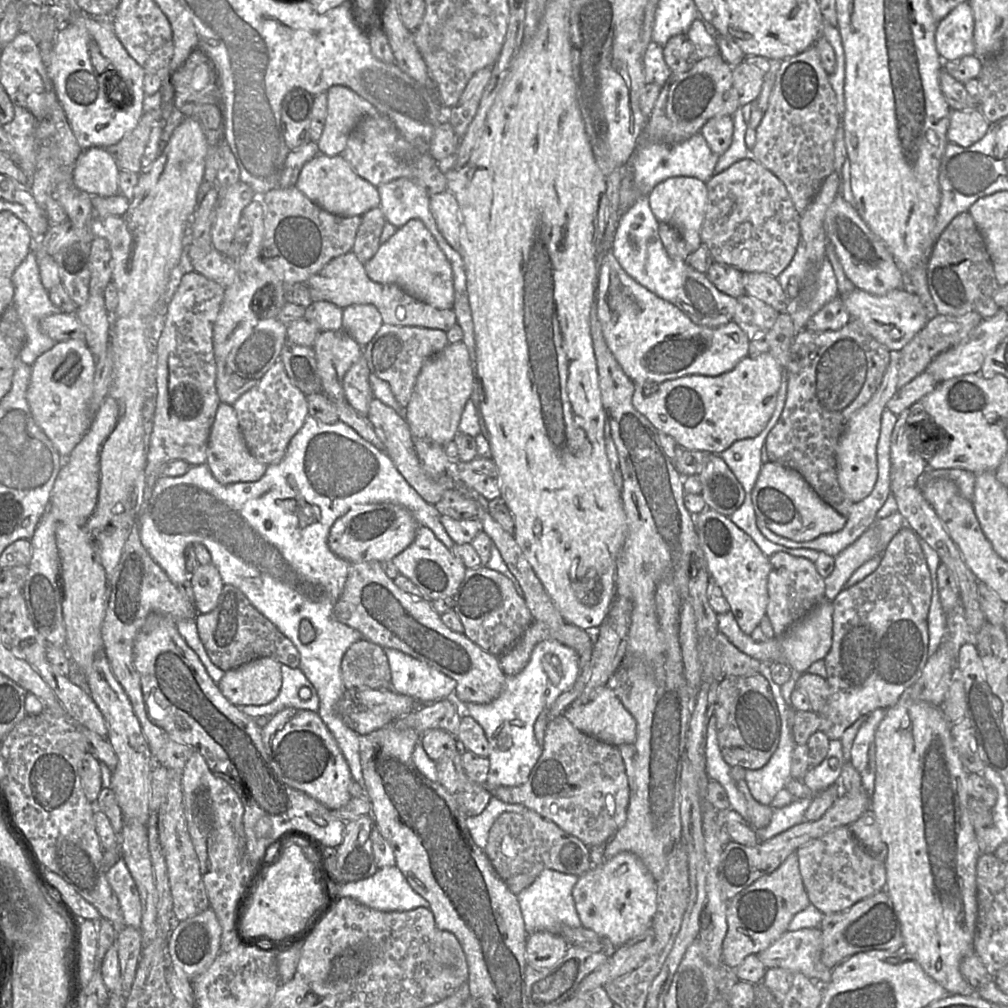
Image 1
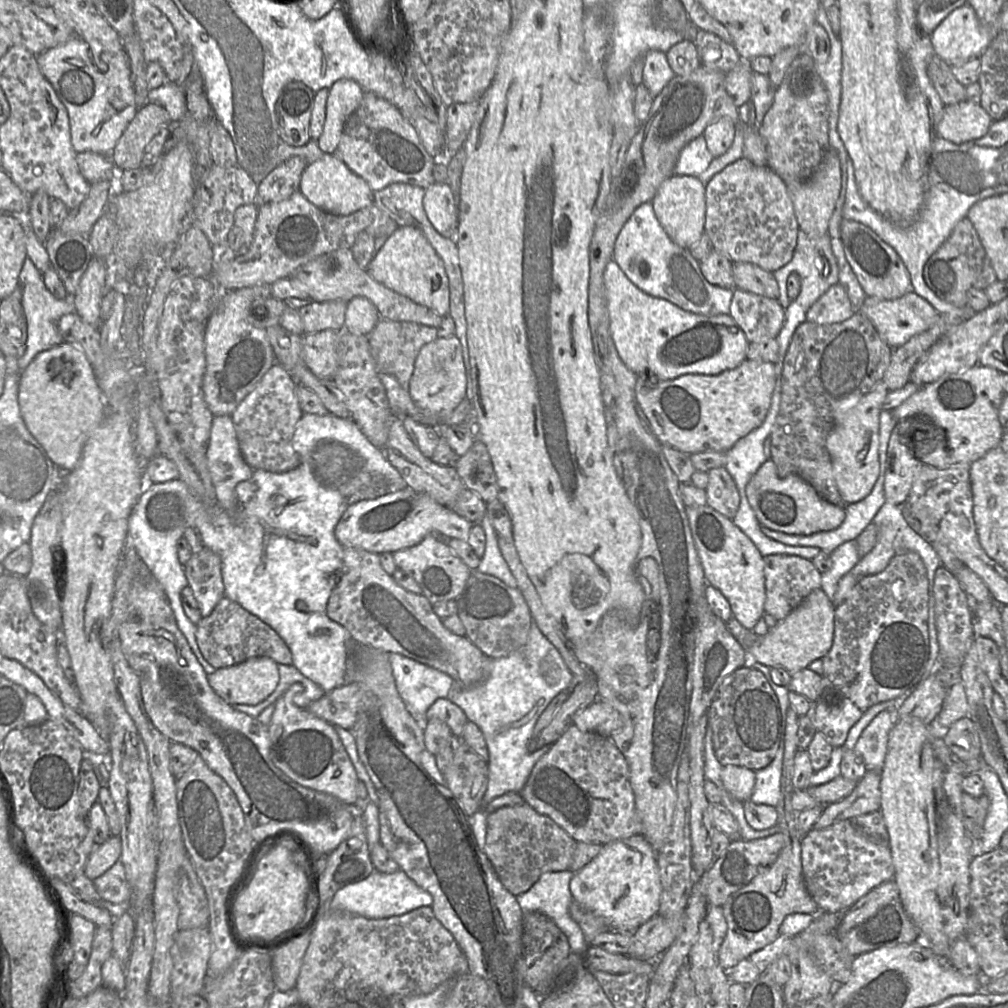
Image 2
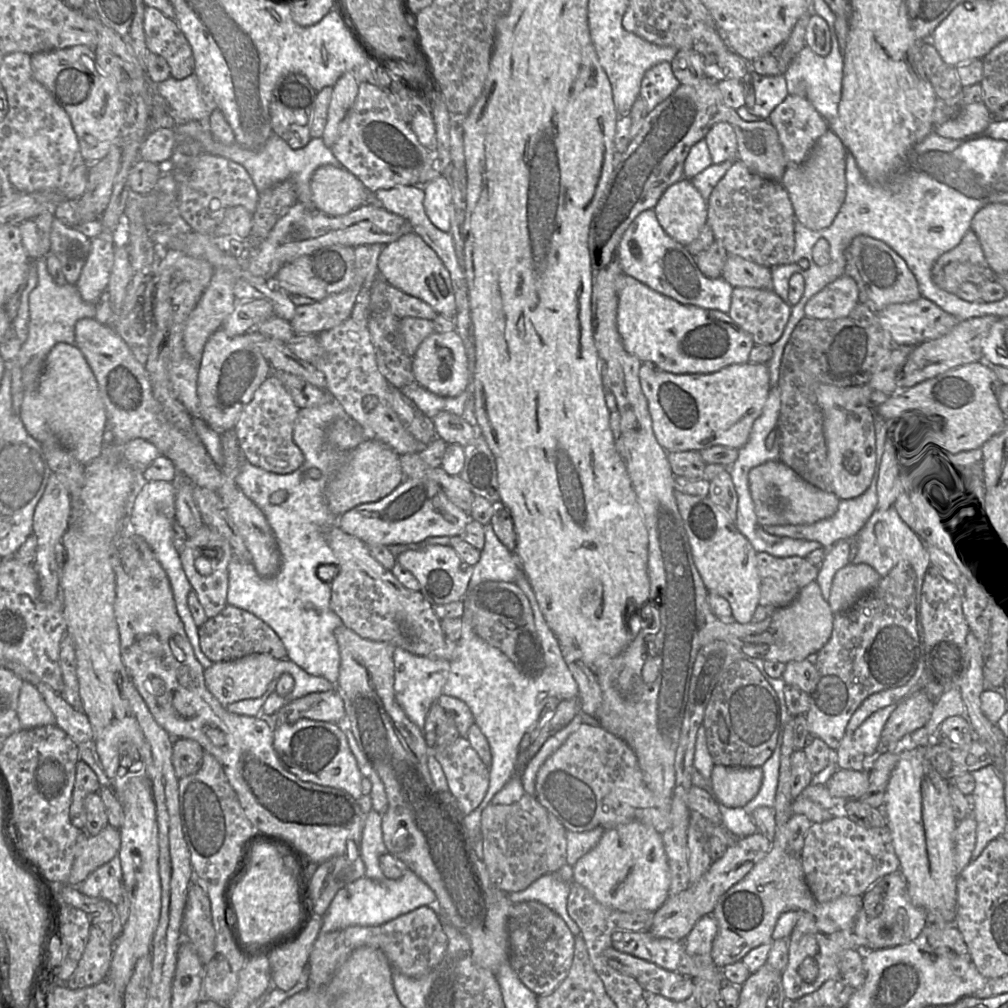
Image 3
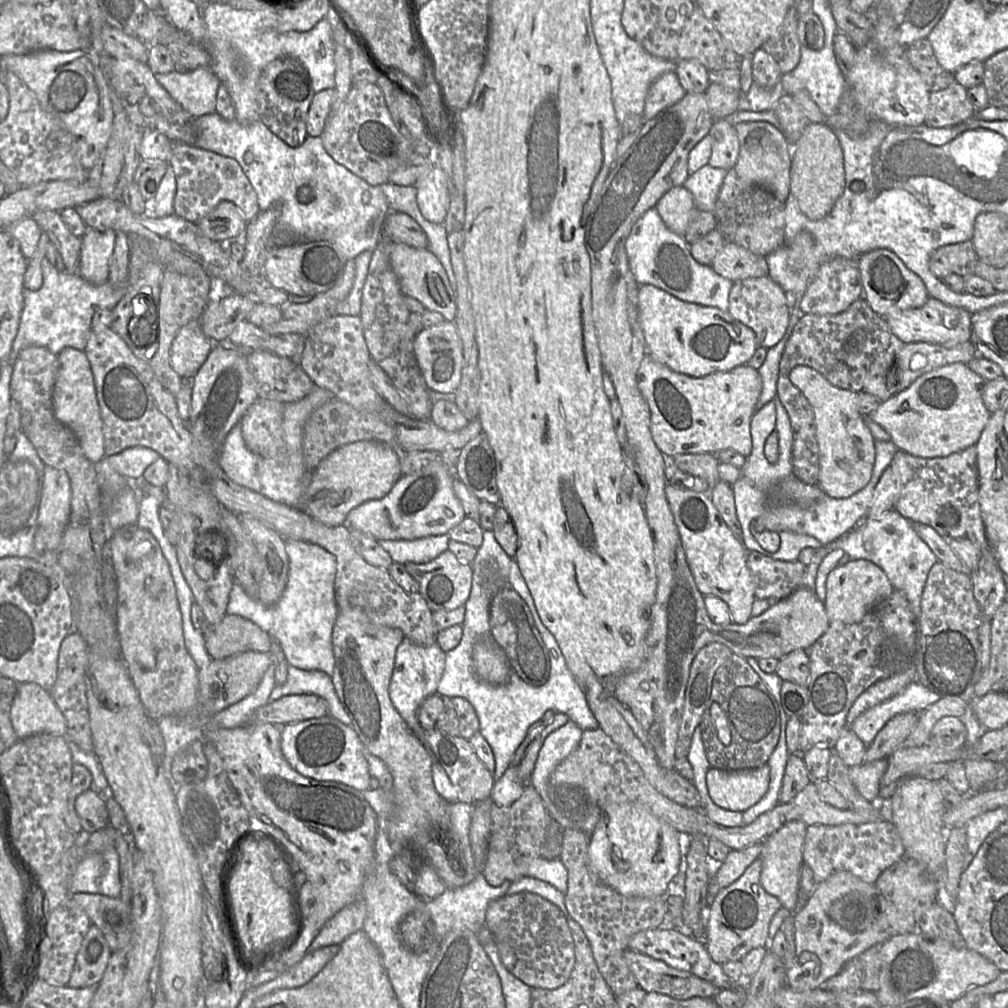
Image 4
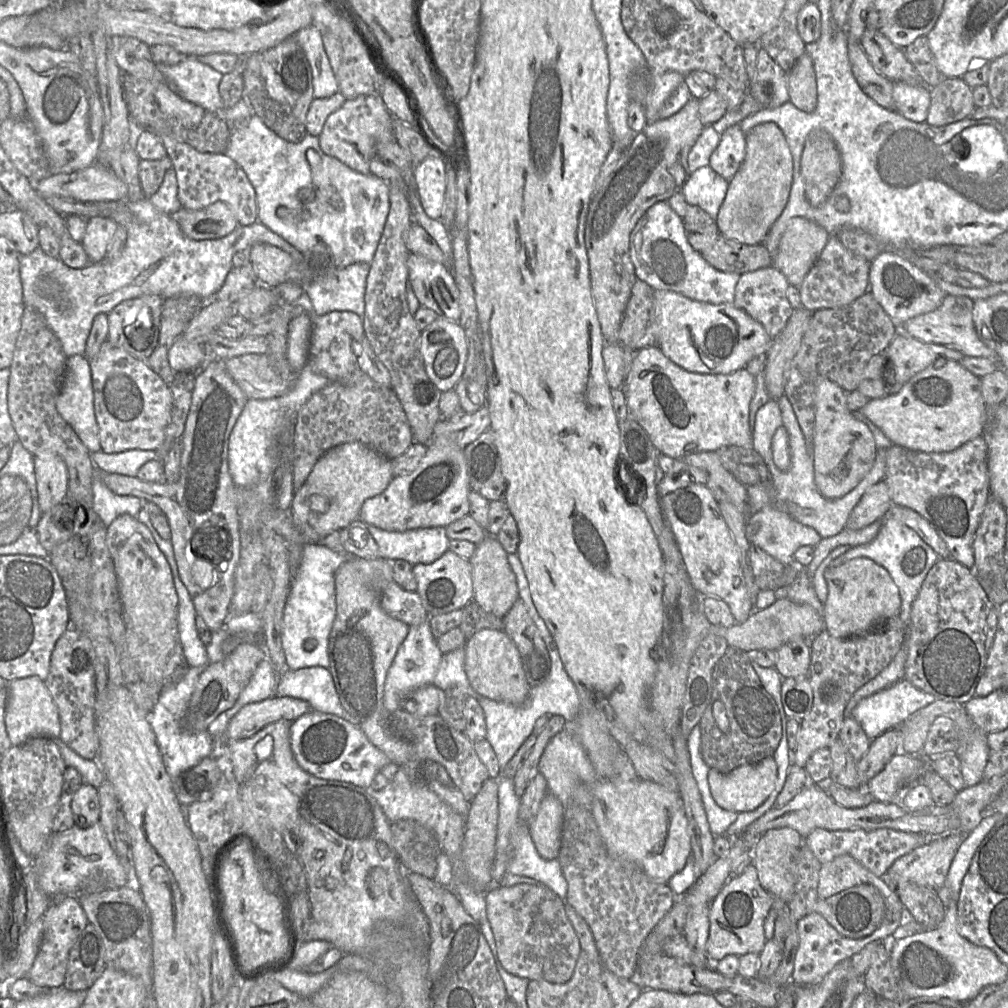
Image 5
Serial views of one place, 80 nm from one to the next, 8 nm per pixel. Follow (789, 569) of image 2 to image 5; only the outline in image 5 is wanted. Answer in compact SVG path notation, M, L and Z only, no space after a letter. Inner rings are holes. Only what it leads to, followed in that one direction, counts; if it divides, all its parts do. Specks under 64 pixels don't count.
M751 544L749 561L755 582L760 590L776 590L785 586L786 565L770 556L761 548Z

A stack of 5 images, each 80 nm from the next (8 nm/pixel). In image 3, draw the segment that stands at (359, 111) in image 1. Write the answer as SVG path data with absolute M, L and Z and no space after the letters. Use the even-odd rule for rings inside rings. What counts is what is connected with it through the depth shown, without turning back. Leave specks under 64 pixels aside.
M344 73L333 86L327 121L322 139L331 149L338 137L338 128L357 97L359 84L352 73Z

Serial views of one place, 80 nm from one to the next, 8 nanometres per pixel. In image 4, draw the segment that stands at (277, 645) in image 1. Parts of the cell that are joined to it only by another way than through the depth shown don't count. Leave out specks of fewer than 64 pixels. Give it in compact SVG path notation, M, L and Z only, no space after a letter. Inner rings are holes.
M226 614L218 624L209 625L203 637L211 659L224 659L246 651L269 653L272 643L269 633L250 620L233 614Z

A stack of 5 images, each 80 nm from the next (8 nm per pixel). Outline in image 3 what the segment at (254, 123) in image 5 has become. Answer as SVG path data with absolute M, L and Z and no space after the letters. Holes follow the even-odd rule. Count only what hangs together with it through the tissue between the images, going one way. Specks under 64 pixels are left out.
M204 120L199 121L178 121L176 134L181 138L187 138L196 141L204 152L213 155L222 156L240 164L249 174L258 193L283 182L292 180L296 185L297 201L306 206L313 206L311 199L310 182L314 172L321 166L333 165L338 168L345 168L333 155L331 149L324 144L322 137L311 138L309 143L300 149L292 149L286 141L281 139L276 133L267 140L261 151L253 152L234 142L231 145L224 145L213 137L209 124Z

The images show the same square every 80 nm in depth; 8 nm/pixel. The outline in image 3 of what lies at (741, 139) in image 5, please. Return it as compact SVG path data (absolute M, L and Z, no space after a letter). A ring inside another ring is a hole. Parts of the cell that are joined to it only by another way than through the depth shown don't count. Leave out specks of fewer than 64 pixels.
M727 122L714 124L704 139L714 164L737 158L738 143L734 128Z

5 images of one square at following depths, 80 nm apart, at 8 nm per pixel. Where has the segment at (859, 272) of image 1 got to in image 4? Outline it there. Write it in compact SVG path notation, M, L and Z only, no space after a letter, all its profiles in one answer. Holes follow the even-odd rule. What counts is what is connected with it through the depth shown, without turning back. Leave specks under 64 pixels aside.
M879 248L868 251L857 259L857 264L864 288L863 297L872 310L880 316L886 317L893 311L921 308L930 298L922 279L888 249Z

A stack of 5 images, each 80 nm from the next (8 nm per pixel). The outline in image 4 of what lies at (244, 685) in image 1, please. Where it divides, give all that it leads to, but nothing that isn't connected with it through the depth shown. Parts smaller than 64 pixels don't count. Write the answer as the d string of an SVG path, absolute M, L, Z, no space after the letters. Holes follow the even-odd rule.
M246 651L224 659L212 659L208 666L198 670L199 699L207 713L214 715L252 694L260 684L267 668L272 664L269 653Z

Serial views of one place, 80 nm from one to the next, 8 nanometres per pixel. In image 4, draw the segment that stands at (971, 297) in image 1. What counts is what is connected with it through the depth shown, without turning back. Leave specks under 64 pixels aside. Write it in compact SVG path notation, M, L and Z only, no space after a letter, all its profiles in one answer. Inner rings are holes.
M967 240L957 244L945 245L934 250L930 255L929 268L940 280L949 274L964 277L974 274L978 260L973 241Z

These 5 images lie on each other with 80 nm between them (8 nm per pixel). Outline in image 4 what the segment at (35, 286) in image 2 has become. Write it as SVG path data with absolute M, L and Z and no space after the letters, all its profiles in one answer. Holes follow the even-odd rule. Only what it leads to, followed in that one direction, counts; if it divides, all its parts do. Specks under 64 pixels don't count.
M45 257L41 261L42 285L38 290L23 290L24 307L16 338L7 361L13 363L20 351L30 346L45 347L58 355L66 347L85 350L91 333L93 314L98 309L112 310L126 291L126 284L113 286L108 281L95 285L78 272L57 270Z

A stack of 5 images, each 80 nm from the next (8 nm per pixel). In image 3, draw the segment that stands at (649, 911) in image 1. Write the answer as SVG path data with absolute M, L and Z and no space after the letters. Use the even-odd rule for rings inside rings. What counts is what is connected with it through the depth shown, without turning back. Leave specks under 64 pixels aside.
M641 822L606 829L597 845L573 866L572 881L585 887L598 902L610 908L624 912L655 912L669 897L671 882L662 834Z

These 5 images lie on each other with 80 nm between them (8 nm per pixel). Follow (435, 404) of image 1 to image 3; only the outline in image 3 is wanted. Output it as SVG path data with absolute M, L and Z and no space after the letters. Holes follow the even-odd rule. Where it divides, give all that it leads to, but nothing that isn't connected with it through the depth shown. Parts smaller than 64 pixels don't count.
M456 330L447 333L434 332L418 347L413 357L415 382L441 397L455 397L470 388L471 373L465 347Z

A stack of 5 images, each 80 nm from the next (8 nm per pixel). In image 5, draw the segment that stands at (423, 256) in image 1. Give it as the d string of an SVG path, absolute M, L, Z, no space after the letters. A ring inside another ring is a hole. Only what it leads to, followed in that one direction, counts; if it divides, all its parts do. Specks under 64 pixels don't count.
M410 254L407 260L408 282L418 302L445 319L459 321L459 290L445 264Z

